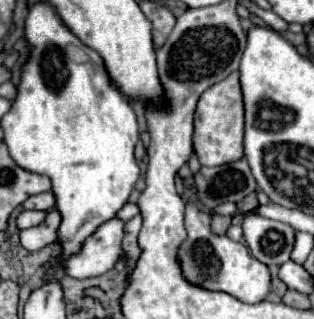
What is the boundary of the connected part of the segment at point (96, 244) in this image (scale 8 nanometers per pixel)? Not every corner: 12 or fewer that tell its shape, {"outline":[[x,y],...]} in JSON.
{"outline":[[109,219],[81,251],[59,259],[65,275],[89,279],[121,257],[123,221]]}

